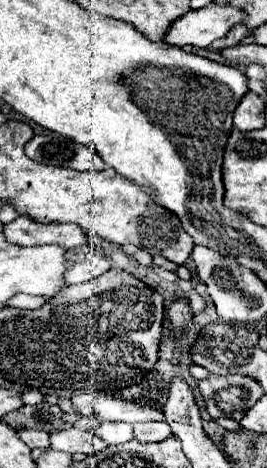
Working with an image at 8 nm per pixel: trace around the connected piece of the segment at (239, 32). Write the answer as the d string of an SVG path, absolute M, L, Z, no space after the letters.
M234 25L234 29L230 29L230 33L218 41L214 41L214 45L210 45L212 49L226 49L226 47L236 47L244 37L248 35L248 27L246 25Z

